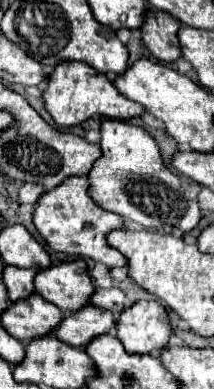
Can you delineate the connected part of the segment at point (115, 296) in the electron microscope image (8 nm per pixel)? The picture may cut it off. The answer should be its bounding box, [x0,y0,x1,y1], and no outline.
[89,288,125,316]

